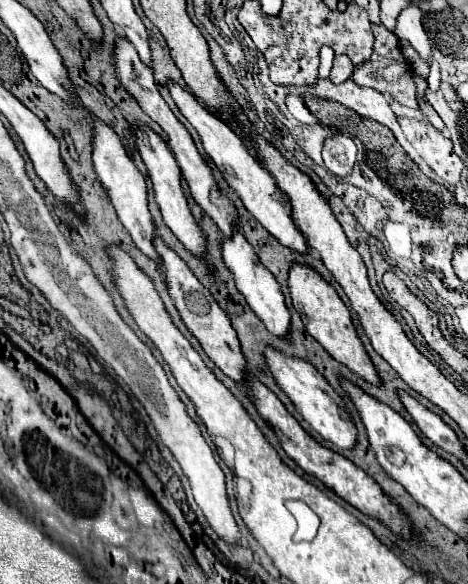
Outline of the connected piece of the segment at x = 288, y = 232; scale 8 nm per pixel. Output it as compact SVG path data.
M168 83L168 89L172 93L172 99L176 101L180 113L190 121L190 125L198 131L202 145L206 149L206 153L212 157L214 165L222 171L224 179L228 181L228 185L238 193L240 201L244 203L244 207L250 211L250 215L270 233L274 235L284 247L298 251L300 255L308 253L308 243L304 239L304 233L296 227L294 219L292 219L292 209L288 203L288 197L284 195L284 191L280 191L276 187L276 181L270 179L270 175L264 171L264 167L254 161L254 157L248 153L246 145L242 143L242 139L218 117L214 117L192 93L184 91L182 87L178 87L176 83Z

